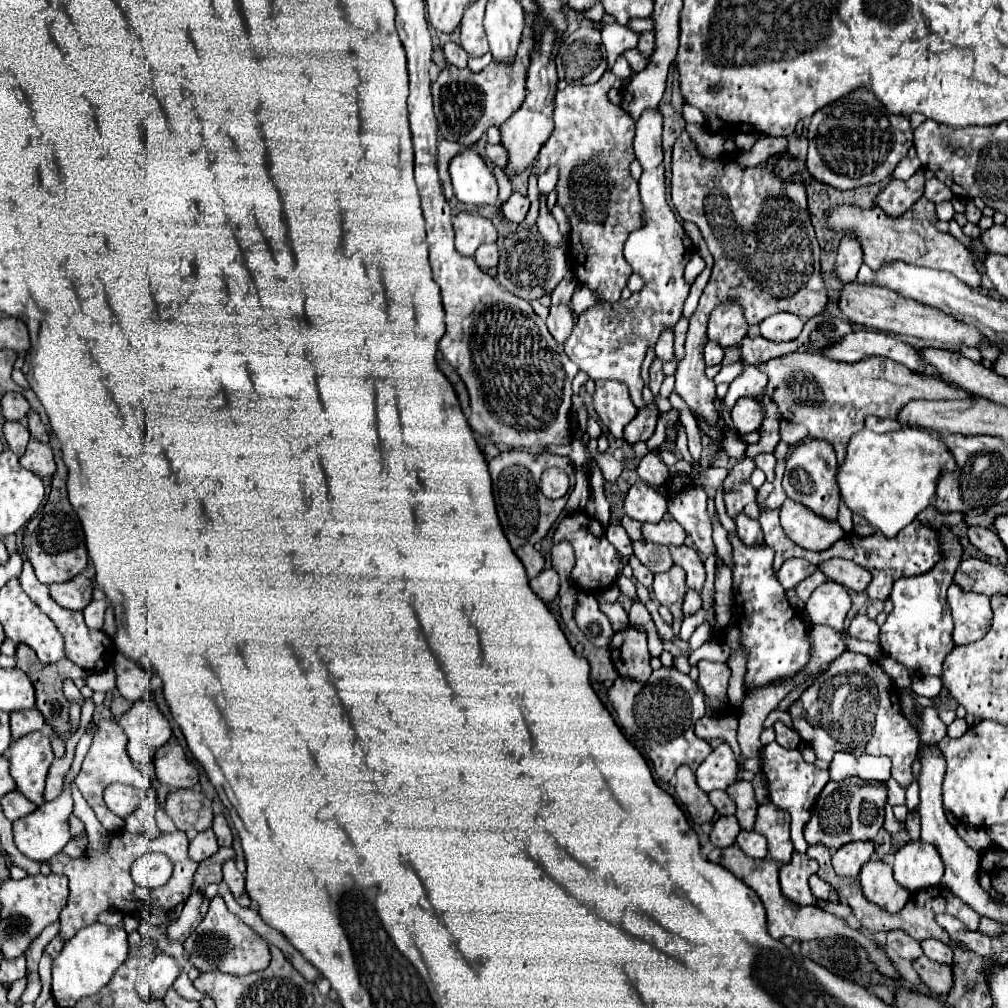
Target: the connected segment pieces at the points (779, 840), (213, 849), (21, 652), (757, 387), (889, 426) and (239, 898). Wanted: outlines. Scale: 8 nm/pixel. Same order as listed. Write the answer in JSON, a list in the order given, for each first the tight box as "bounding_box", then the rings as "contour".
[{"bounding_box":[756,802,792,864],"contour":[[[766,802],[758,808],[756,832],[768,838],[768,856],[780,864],[788,864],[792,858],[792,840],[790,840],[790,814],[778,806]]]},{"bounding_box":[190,828,218,862],"contour":[[[208,828],[204,832],[200,832],[192,842],[190,842],[190,858],[194,862],[202,862],[210,856],[214,856],[218,852],[218,844],[216,844],[216,836],[214,832]]]},{"bounding_box":[16,644,91,742],"contour":[[[24,644],[16,648],[16,666],[20,670],[24,670],[30,676],[30,680],[34,682],[34,688],[36,688],[36,706],[42,712],[48,728],[52,728],[54,734],[66,742],[66,738],[70,736],[70,704],[68,704],[68,700],[66,700],[66,696],[62,692],[62,680],[64,678],[85,679],[91,672],[78,667],[76,664],[72,664],[70,660],[62,660],[62,662],[52,664],[52,666],[50,664],[42,664],[38,660],[38,656],[34,656],[34,650],[26,648]]]},{"bounding_box":[724,366,768,412],"contour":[[[746,366],[744,374],[738,376],[732,384],[730,384],[730,390],[724,398],[724,406],[726,410],[730,412],[736,404],[738,398],[744,398],[744,396],[752,396],[756,400],[762,400],[764,398],[764,388],[768,384],[768,376],[762,374],[758,368],[750,368]]]},{"bounding_box":[866,416,900,434],"contour":[[[870,416],[870,420],[866,420],[866,428],[872,430],[872,432],[878,432],[878,434],[884,434],[884,432],[900,430],[900,422],[898,420],[892,420],[892,418],[876,418],[876,416]]]},{"bounding_box":[224,860,252,908],"contour":[[[228,860],[228,862],[224,864],[224,882],[230,886],[234,900],[236,900],[240,906],[248,908],[252,900],[250,900],[250,896],[248,896],[246,890],[244,890],[244,876],[242,876],[242,872],[238,872],[234,860]]]}]

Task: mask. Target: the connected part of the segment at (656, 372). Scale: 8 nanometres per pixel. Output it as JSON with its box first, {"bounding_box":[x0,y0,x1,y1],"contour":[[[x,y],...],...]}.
{"bounding_box":[650,358,664,396],"contour":[[[654,358],[652,366],[650,366],[650,390],[654,396],[658,396],[658,390],[660,390],[660,384],[664,380],[664,372],[662,372],[662,360],[660,358]]]}

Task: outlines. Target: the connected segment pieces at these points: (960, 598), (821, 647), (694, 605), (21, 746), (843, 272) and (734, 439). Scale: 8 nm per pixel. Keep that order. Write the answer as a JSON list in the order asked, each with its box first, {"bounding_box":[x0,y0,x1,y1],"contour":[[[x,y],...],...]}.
[{"bounding_box":[948,584,992,646],"contour":[[[952,584],[948,588],[948,604],[954,618],[954,644],[964,646],[984,638],[992,624],[988,596],[962,592],[962,588]]]},{"bounding_box":[798,624,848,684],"contour":[[[810,624],[810,628],[812,628],[812,642],[814,642],[814,656],[810,658],[810,668],[806,668],[806,672],[802,672],[802,676],[798,678],[798,684],[802,684],[822,664],[836,660],[844,650],[848,650],[844,636],[833,628],[814,624]]]},{"bounding_box":[684,590,702,616],"contour":[[[688,590],[686,598],[684,598],[684,616],[690,616],[694,612],[698,612],[702,606],[700,602],[700,594],[696,590]]]},{"bounding_box":[10,732,54,806],"contour":[[[32,732],[10,746],[10,774],[18,790],[36,806],[44,804],[44,784],[54,760],[50,738],[44,732]]]},{"bounding_box":[836,236,862,282],"contour":[[[846,236],[838,248],[836,256],[836,274],[840,280],[850,282],[856,278],[858,270],[862,266],[862,248],[860,242],[854,236]]]},{"bounding_box":[722,430,746,458],"contour":[[[726,430],[726,440],[722,442],[722,446],[730,458],[742,458],[746,450],[746,444],[732,430]]]}]

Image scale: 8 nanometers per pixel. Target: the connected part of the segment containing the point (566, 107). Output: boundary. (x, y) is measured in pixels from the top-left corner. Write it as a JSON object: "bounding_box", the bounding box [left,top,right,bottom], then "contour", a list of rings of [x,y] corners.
{"bounding_box":[536,72,644,302],"contour":[[[604,72],[596,84],[558,90],[554,98],[554,132],[536,162],[538,174],[552,164],[560,166],[556,194],[558,204],[570,218],[570,242],[586,248],[582,264],[576,266],[576,276],[608,302],[620,300],[620,292],[632,274],[622,254],[624,242],[632,230],[644,226],[638,180],[630,176],[628,168],[634,160],[634,120],[624,108],[608,100],[608,90],[625,87],[629,81],[630,78],[620,80],[612,72]]]}

